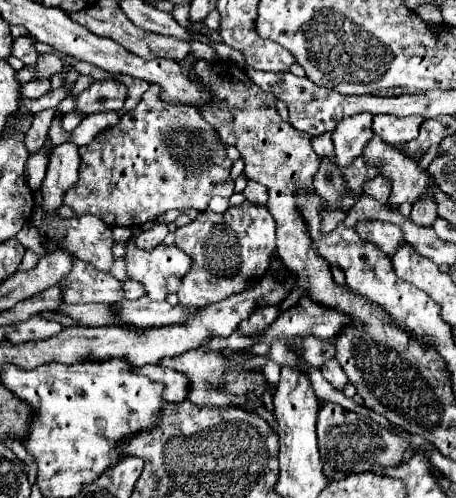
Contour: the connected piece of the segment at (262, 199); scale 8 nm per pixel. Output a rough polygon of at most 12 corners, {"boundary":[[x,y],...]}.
{"boundary":[[248,180],[242,194],[252,204],[266,204],[266,188]]}

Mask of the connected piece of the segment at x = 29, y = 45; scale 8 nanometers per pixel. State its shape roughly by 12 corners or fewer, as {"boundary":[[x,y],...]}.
{"boundary":[[18,36],[12,42],[12,56],[24,66],[38,62],[36,40]]}

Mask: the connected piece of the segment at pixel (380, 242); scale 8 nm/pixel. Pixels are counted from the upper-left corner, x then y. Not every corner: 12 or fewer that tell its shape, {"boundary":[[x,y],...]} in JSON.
{"boundary":[[358,222],[358,234],[392,256],[402,230],[386,222]]}

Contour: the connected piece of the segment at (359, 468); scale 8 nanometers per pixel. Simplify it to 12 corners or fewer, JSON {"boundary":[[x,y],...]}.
{"boundary":[[326,402],[318,448],[330,482],[410,452],[404,434]]}

